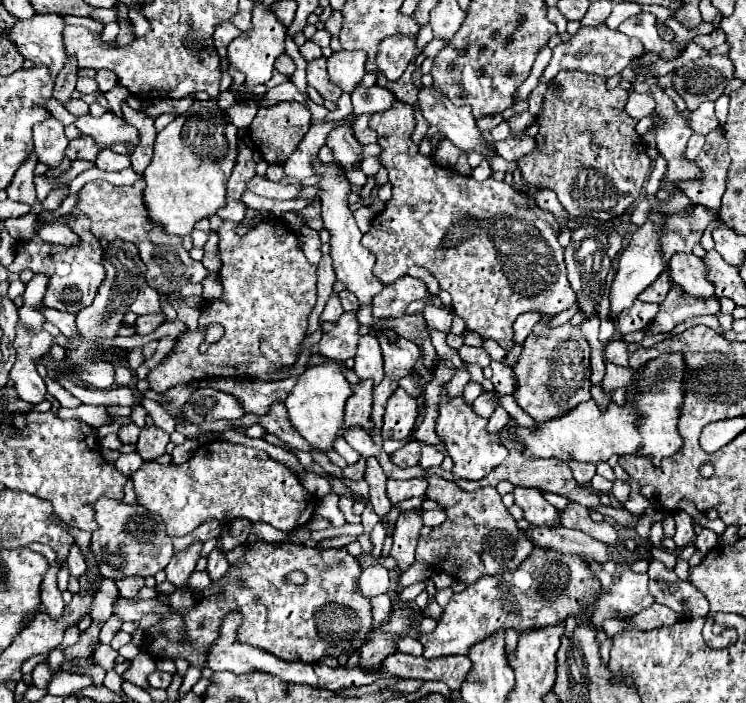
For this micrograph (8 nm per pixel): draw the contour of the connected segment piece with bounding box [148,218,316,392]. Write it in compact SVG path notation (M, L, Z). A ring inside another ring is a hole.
M264 218L256 228L248 230L244 236L238 236L234 232L234 222L224 222L218 230L218 252L222 260L220 268L220 282L224 286L224 294L216 302L206 302L202 306L202 314L198 320L200 330L196 334L182 334L178 338L176 350L172 356L168 356L164 362L160 362L154 370L148 374L150 390L164 392L166 388L172 388L180 382L192 382L192 380L204 380L204 378L216 378L216 376L236 376L236 378L262 378L266 380L282 366L296 364L298 358L298 344L302 342L306 328L308 328L308 316L316 304L316 266L310 264L300 248L298 236L284 228L278 218ZM210 324L222 324L224 336L216 344L202 346L206 338L206 330Z

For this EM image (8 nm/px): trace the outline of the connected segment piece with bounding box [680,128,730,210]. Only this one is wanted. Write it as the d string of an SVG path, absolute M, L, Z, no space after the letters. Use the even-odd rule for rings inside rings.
M720 128L712 130L706 136L706 144L704 144L702 152L698 154L696 164L704 170L704 178L680 182L680 188L694 204L702 204L710 210L718 210L720 198L726 188L726 180L728 180L726 172L730 168L728 144L726 144Z

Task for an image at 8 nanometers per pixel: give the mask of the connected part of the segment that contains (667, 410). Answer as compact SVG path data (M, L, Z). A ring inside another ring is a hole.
M668 352L654 360L648 360L640 370L632 370L632 366L618 366L606 362L606 374L602 380L602 392L608 396L608 406L602 410L596 400L588 400L578 404L560 418L554 418L544 424L536 424L536 432L526 428L516 428L514 434L524 444L526 456L536 458L558 458L562 462L574 458L580 462L606 462L612 454L640 454L654 458L668 458L680 452L684 444L678 432L680 408L684 404L684 374L686 364L680 352ZM616 388L626 388L624 404L618 406L612 400L612 392Z

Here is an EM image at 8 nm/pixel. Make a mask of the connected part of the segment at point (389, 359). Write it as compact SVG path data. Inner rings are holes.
M378 336L378 340L384 354L384 380L378 386L374 386L374 404L372 404L372 416L370 416L374 426L370 436L376 446L382 446L380 430L384 422L384 404L392 396L392 392L398 388L398 380L412 374L412 368L416 360L420 358L420 348L406 338L390 342L388 338Z

